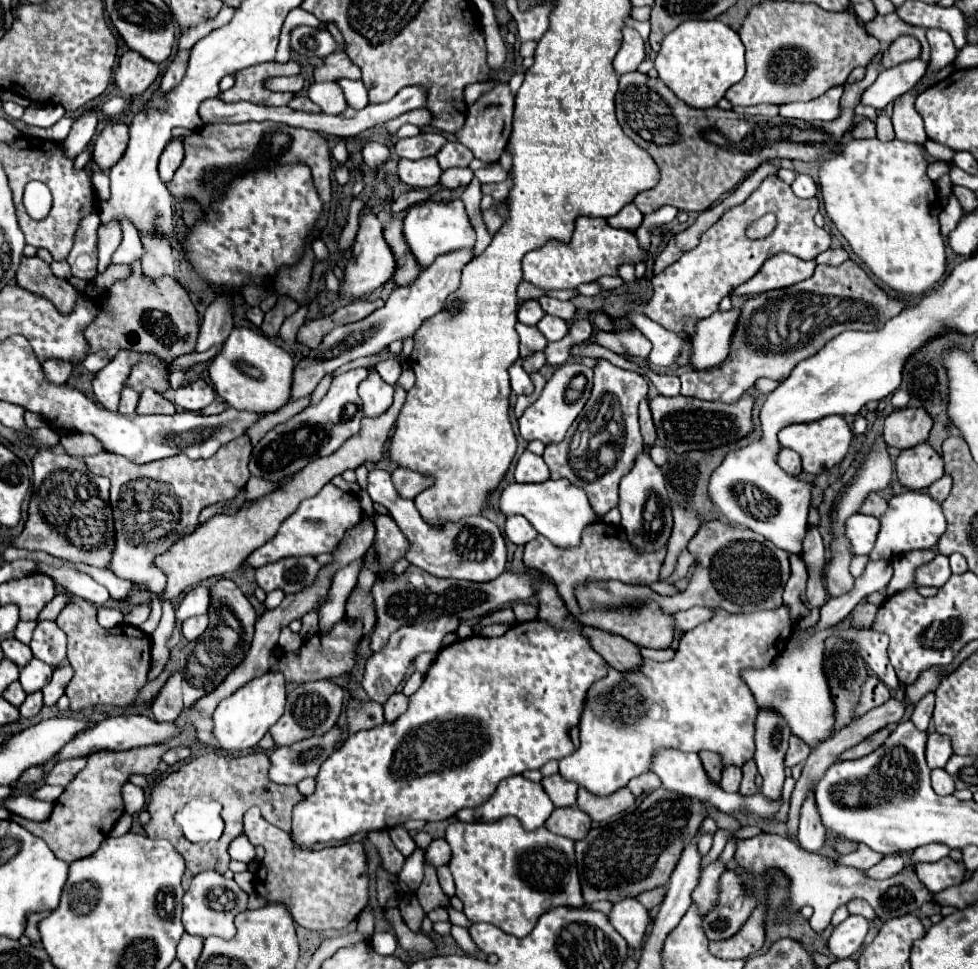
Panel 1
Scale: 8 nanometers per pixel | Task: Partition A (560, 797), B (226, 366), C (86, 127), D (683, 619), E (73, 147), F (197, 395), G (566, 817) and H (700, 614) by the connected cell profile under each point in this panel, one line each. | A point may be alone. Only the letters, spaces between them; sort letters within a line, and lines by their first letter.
A
B
C E
D H
F
G

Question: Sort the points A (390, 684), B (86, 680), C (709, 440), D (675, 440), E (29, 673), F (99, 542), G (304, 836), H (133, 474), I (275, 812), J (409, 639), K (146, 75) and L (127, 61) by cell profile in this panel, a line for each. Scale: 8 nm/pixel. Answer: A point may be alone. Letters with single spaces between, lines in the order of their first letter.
A J
B
C D
E
F
G
H
I
K L

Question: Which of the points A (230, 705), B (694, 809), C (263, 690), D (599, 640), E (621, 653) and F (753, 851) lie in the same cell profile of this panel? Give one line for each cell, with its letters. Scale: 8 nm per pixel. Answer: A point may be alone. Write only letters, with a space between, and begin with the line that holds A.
A C
B
D E
F

